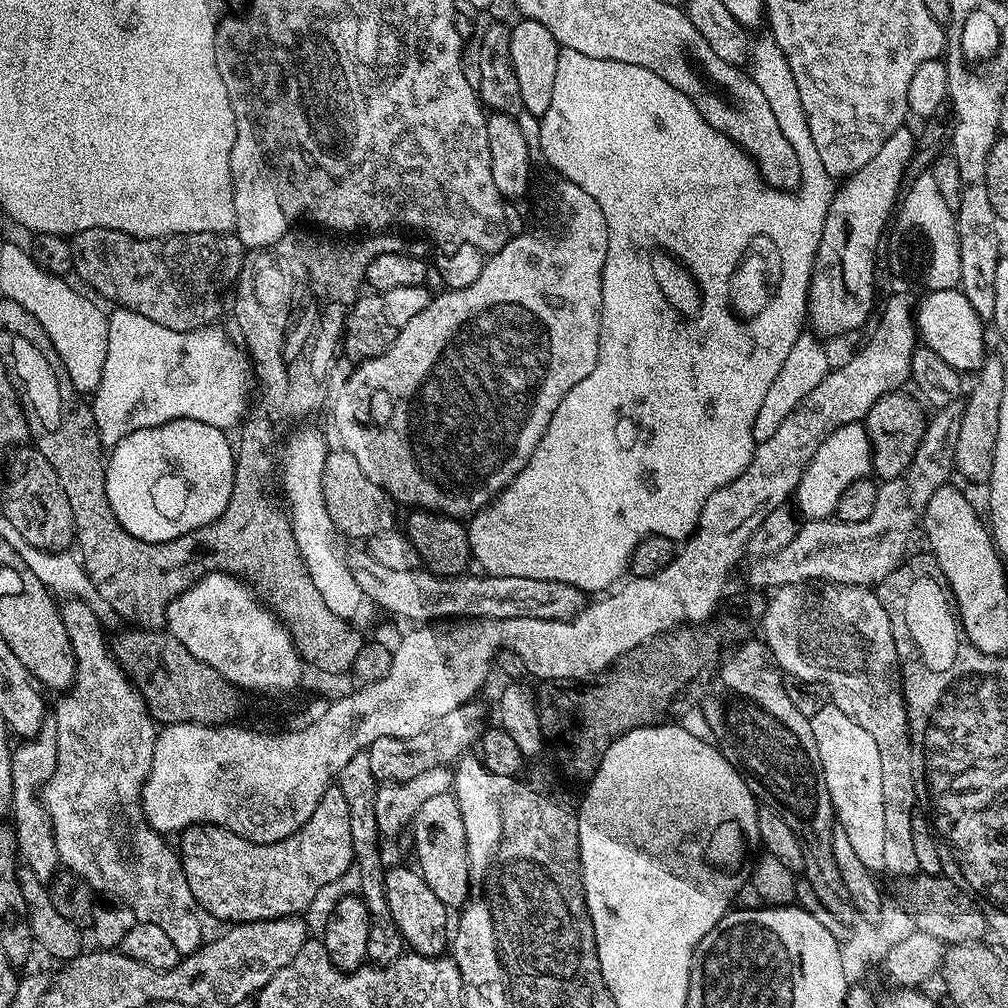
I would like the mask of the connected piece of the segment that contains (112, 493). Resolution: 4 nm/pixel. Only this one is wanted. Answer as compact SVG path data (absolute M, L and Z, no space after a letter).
M171 420L158 426L150 426L142 430L134 430L134 434L126 434L117 444L111 445L106 456L104 469L104 481L106 482L106 498L110 502L110 510L114 510L114 518L134 538L142 542L157 544L158 542L170 542L174 538L182 538L182 534L190 534L190 530L198 530L210 522L214 522L226 510L226 502L230 502L230 494L234 490L234 478L236 477L236 458L234 444L228 441L229 433L222 428L215 428L206 422L197 420Z

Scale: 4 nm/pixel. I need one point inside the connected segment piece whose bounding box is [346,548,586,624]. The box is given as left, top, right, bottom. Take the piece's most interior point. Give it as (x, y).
(416, 594)

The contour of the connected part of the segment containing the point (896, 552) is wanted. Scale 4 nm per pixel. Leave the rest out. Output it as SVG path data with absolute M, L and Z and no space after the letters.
M957 398L937 409L927 419L922 442L904 474L878 486L873 513L866 522L842 523L835 518L807 520L781 550L753 559L749 582L758 588L774 590L782 585L823 582L873 587L886 579L906 556L912 530L923 519L926 503L934 491L949 483L955 473L959 431L964 400Z

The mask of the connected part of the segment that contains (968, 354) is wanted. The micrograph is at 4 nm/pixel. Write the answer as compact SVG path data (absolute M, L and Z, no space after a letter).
M955 288L931 289L917 303L914 319L917 335L921 343L932 350L940 358L945 359L961 374L974 374L987 359L985 321L981 319L974 306L967 301L964 292Z

